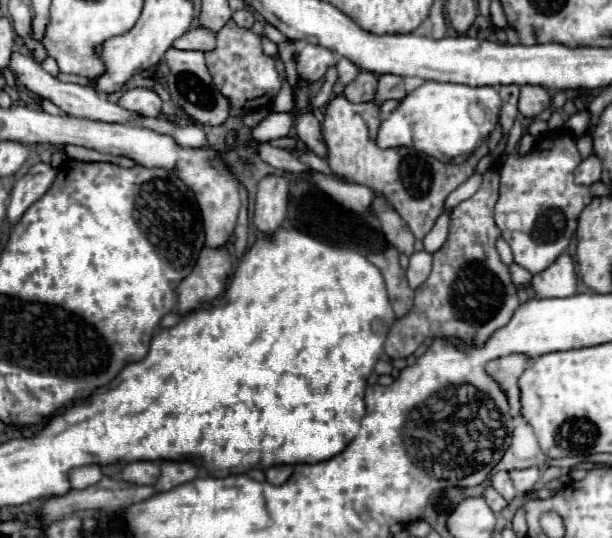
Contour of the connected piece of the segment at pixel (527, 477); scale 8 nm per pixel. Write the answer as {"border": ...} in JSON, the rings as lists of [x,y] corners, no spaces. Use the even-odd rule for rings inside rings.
{"border":[[[530,467],[530,469],[522,469],[522,471],[510,471],[508,473],[516,491],[518,493],[526,493],[540,477],[540,469],[538,467]]]}

